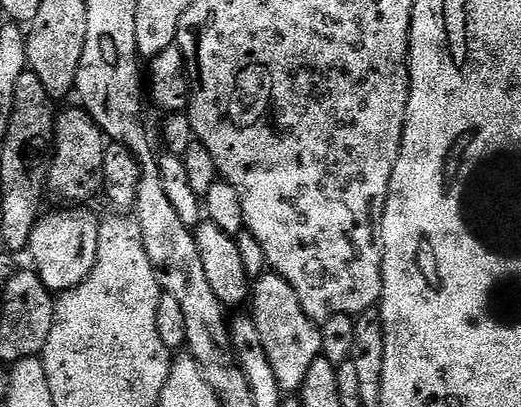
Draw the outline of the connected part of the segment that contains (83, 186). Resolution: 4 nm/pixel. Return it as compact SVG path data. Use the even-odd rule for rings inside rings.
M73 106L67 111L59 110L54 120L54 146L46 185L49 194L63 199L63 204L86 205L97 191L99 194L103 190L102 170L108 143L102 130L94 124L94 118L81 106Z

